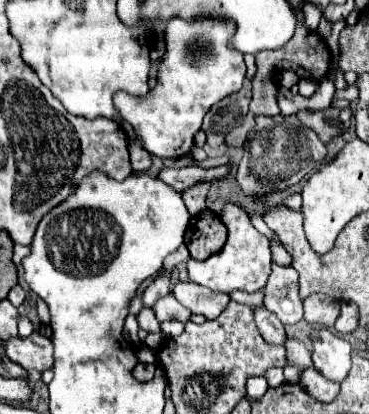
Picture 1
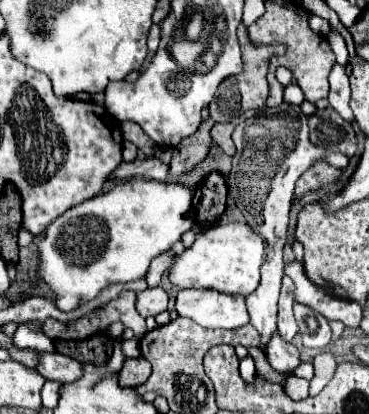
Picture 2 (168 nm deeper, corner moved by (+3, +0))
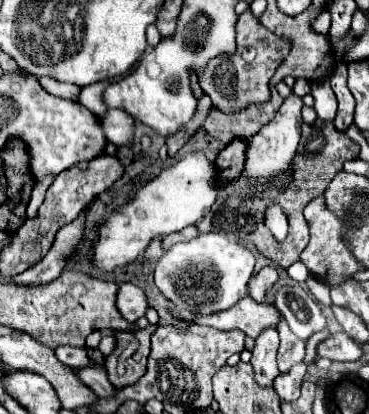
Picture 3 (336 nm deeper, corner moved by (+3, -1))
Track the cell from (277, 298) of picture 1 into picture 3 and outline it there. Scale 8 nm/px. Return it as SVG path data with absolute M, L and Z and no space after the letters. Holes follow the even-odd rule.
M282 318L280 322L280 348L278 348L278 370L284 374L288 372L294 364L304 360L304 340L300 340L298 336L292 334L292 330L288 328L286 320Z

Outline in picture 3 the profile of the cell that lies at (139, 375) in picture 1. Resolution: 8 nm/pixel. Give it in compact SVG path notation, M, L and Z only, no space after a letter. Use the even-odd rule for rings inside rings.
M148 326L144 330L138 330L138 340L140 340L140 348L136 354L122 358L124 346L128 344L128 332L126 330L116 330L114 338L116 338L116 348L110 356L106 356L104 360L104 368L108 374L108 380L116 386L116 388L126 388L134 382L138 382L144 372L146 372L146 358L150 354L150 336L154 332L154 326Z

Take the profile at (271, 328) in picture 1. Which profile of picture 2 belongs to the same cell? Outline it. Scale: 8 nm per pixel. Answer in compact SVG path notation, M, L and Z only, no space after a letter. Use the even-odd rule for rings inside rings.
M276 331L276 335L272 335L272 339L268 341L266 347L266 357L270 361L270 365L280 371L280 373L290 373L296 369L296 365L300 363L298 357L298 349L292 343L284 343L284 339L280 339L280 333Z

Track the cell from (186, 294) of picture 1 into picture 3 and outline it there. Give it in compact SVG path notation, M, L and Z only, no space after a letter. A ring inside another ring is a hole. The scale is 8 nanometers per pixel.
M244 296L238 304L228 310L210 314L210 316L194 316L196 324L212 326L216 330L242 330L246 336L256 338L264 328L278 328L280 314L272 304L260 304L250 296Z

